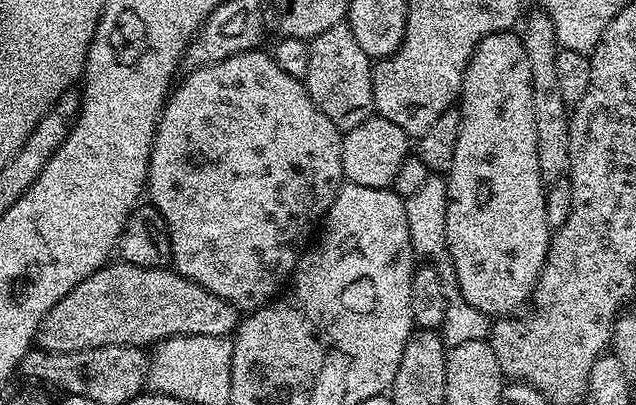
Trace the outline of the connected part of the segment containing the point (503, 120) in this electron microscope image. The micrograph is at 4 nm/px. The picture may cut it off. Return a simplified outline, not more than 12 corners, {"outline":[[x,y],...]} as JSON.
{"outline":[[516,32],[461,84],[445,248],[491,319],[530,304],[551,240]]}

